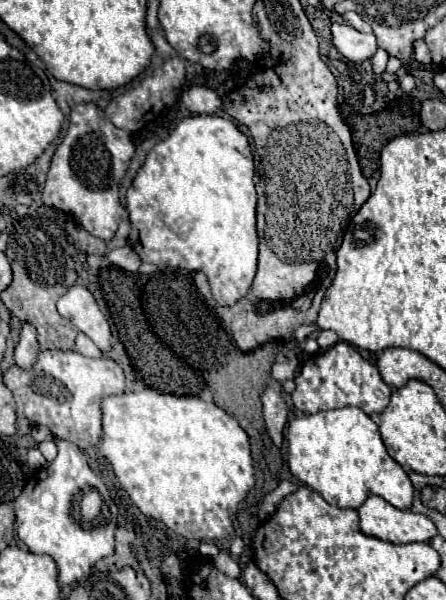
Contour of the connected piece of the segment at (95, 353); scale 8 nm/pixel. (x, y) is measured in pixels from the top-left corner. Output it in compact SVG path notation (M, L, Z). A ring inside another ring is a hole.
M79 333L77 339L75 339L75 349L87 357L99 357L103 355L103 351L85 335L85 333Z

